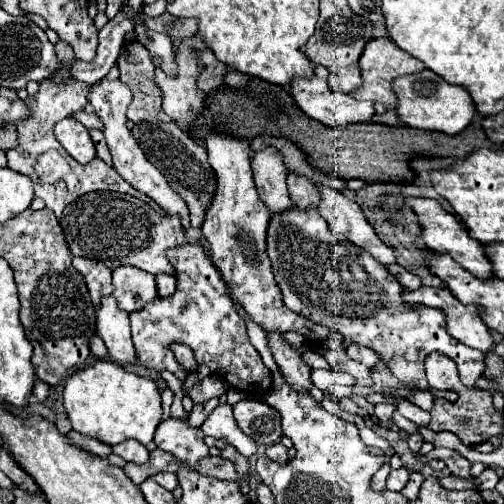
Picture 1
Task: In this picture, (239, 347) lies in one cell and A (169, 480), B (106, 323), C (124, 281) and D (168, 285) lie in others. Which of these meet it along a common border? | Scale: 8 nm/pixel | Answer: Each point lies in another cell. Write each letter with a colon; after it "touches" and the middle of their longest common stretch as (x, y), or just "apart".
A: apart
B: touches (132, 337)
C: touches (145, 306)
D: touches (172, 293)

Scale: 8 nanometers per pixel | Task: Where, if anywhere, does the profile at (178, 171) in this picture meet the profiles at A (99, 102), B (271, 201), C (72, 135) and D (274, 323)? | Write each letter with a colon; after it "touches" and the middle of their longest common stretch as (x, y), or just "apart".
A: touches (163, 175)
B: apart
C: apart
D: touches (216, 183)

